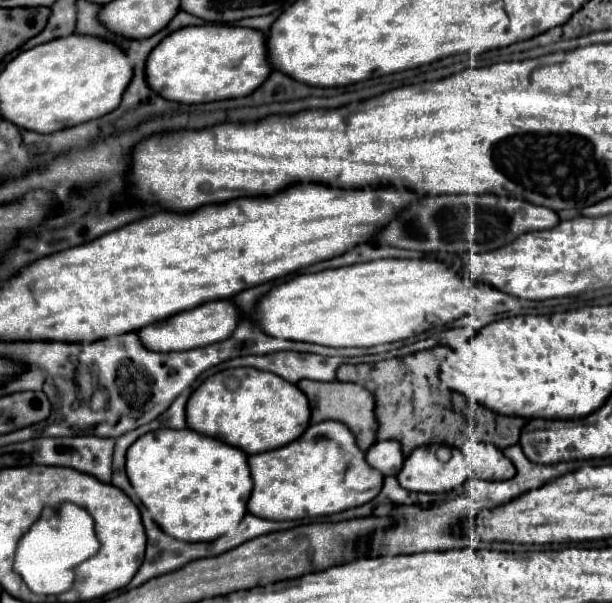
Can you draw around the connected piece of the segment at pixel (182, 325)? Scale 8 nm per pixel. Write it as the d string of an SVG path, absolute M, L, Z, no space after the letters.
M213 300L209 304L201 304L197 308L173 314L165 320L159 320L157 324L149 324L139 330L139 338L143 344L155 352L171 352L171 350L189 350L189 348L201 348L207 344L215 344L221 340L227 340L233 334L233 328L237 328L237 320L241 318L241 312L237 312L237 304L233 300Z

